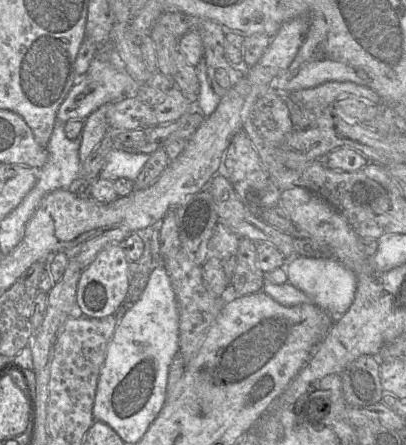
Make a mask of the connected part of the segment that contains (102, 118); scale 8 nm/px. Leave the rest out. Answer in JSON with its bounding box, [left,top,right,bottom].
[79,104,110,163]

